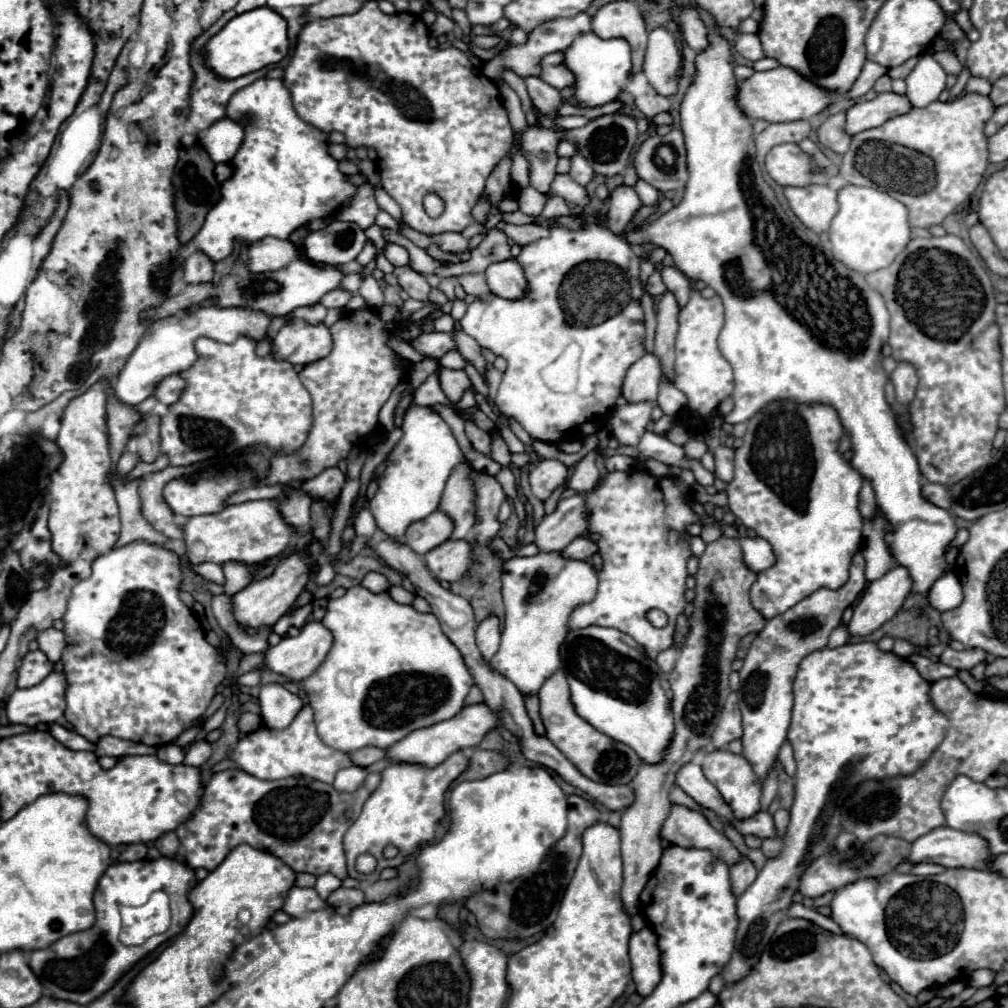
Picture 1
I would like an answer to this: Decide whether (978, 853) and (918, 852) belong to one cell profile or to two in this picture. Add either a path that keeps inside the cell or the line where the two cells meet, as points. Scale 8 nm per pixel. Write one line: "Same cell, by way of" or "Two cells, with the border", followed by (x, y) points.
Same cell, by way of (921, 850)

